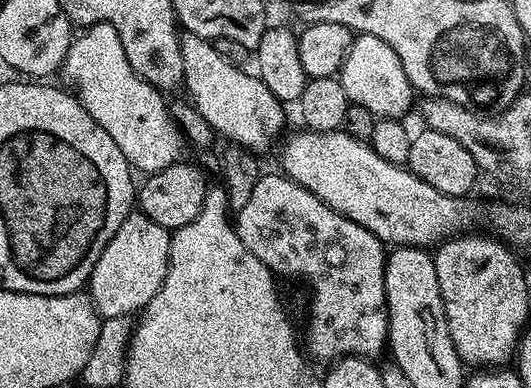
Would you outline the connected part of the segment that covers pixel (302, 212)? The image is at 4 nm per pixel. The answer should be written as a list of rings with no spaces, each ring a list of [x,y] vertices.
[[[284,173],[256,180],[247,205],[235,212],[239,241],[267,265],[274,276],[306,279],[313,300],[303,343],[310,356],[336,361],[344,355],[372,360],[389,342],[387,293],[385,292],[386,248],[363,225],[335,213],[315,193],[303,189]]]

